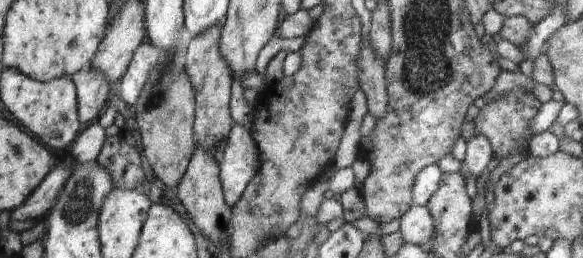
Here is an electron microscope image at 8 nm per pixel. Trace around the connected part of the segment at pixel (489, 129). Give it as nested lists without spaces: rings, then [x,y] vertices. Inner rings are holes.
[[[514,88],[508,93],[501,94],[497,98],[490,99],[487,105],[477,110],[473,115],[475,132],[486,137],[490,141],[493,153],[500,158],[508,156],[512,150],[524,144],[524,134],[528,128],[528,122],[534,118],[541,104],[526,90],[526,88]]]

